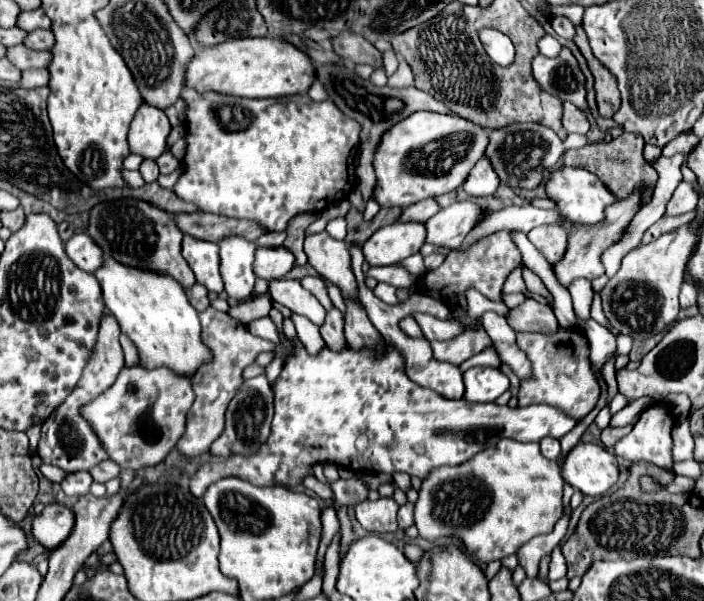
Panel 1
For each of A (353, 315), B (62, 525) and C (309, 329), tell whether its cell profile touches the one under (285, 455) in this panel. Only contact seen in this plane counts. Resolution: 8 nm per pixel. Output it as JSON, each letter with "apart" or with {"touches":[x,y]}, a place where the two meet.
{"A":{"touches":[357,349]},"B":"apart","C":{"touches":[307,351]}}

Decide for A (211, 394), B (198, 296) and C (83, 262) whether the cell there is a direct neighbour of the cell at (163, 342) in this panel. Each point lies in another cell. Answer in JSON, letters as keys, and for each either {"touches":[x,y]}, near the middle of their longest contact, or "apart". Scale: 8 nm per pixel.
{"A":{"touches":[203,344]},"B":{"touches":[190,302]},"C":{"touches":[100,266]}}

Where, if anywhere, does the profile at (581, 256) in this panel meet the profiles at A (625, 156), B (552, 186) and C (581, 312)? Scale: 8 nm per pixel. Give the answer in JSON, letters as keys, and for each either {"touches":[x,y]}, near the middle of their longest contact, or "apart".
{"A":{"touches":[629,196]},"B":{"touches":[599,223]},"C":{"touches":[579,278]}}

